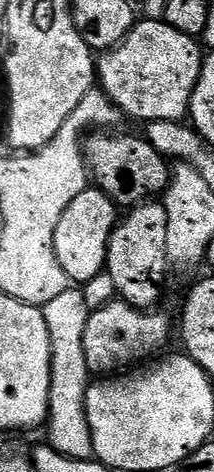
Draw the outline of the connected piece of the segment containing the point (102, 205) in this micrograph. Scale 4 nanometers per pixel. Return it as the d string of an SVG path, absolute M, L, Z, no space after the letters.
M88 187L70 202L69 208L57 223L57 230L54 233L54 249L70 282L84 285L104 272L108 241L118 220L119 209L99 188Z

